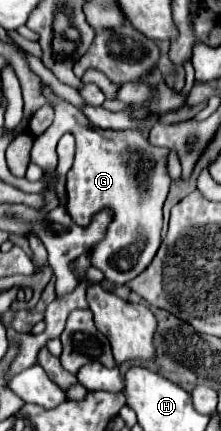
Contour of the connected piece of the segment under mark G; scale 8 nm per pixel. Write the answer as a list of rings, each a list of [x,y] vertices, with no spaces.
[[[45,82],[41,90],[47,102],[53,104],[55,120],[41,136],[35,138],[31,162],[39,164],[43,170],[53,170],[57,158],[57,140],[65,132],[71,132],[75,136],[75,160],[71,170],[67,172],[67,210],[71,218],[81,226],[89,224],[91,216],[105,206],[115,212],[105,242],[99,242],[99,246],[91,250],[91,256],[93,266],[97,266],[109,282],[113,282],[115,286],[125,286],[151,264],[161,244],[161,208],[171,184],[165,168],[167,150],[151,146],[141,134],[115,134],[113,130],[91,126],[81,110],[77,110],[65,98],[59,98]]]

